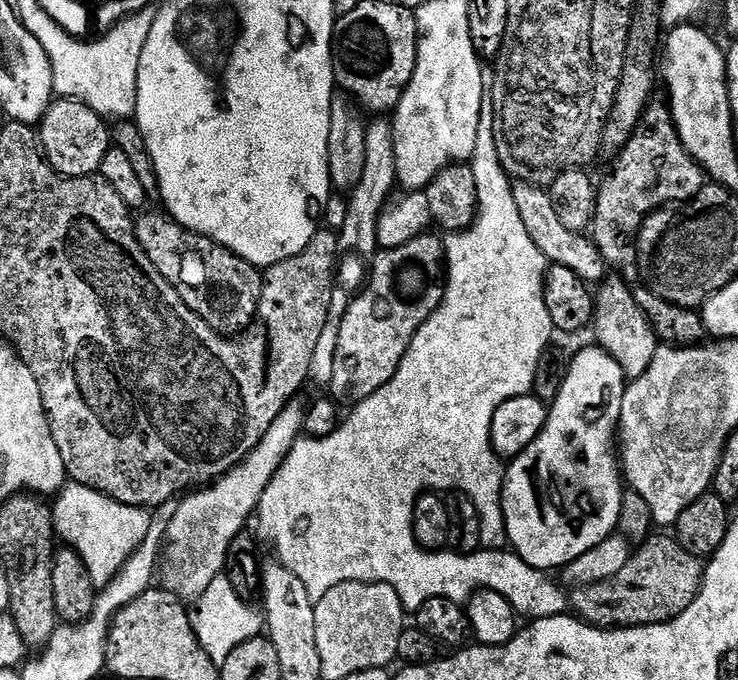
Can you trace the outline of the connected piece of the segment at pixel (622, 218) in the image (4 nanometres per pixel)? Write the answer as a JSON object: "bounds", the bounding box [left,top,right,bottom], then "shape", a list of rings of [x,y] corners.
{"bounds":[590,102,706,273],"shape":[[[653,102],[648,105],[648,109],[644,112],[644,117],[640,120],[640,125],[636,128],[636,135],[629,138],[626,142],[626,146],[619,149],[616,161],[612,164],[612,173],[605,178],[604,181],[599,181],[598,191],[596,193],[596,212],[592,215],[592,223],[590,225],[590,239],[593,244],[595,244],[597,250],[602,254],[605,265],[611,266],[612,264],[616,268],[621,268],[624,272],[635,273],[638,269],[638,258],[636,257],[636,239],[640,233],[640,228],[644,224],[644,219],[650,215],[651,212],[656,211],[657,208],[662,208],[666,204],[675,204],[677,200],[689,200],[694,198],[702,189],[706,183],[706,173],[694,157],[686,150],[686,146],[680,141],[680,135],[676,129],[676,124],[672,121],[672,110],[667,103]]]}

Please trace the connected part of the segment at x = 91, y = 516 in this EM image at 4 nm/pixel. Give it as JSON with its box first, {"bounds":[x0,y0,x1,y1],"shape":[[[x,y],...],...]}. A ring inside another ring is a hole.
{"bounds":[58,483,137,586],"shape":[[[65,483],[58,493],[58,536],[67,547],[75,548],[97,586],[110,583],[124,561],[136,549],[137,509],[126,506],[84,484]],[[64,539],[64,540],[62,540]]]}

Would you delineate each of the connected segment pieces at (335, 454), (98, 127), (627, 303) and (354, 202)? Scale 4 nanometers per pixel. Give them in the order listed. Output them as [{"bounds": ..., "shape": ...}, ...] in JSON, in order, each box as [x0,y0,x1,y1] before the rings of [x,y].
[{"bounds":[258,98,570,620],"shape":[[[485,98],[482,102],[482,114],[478,122],[478,142],[474,146],[470,166],[474,170],[474,178],[478,186],[478,211],[476,220],[473,224],[464,229],[463,232],[454,232],[443,237],[444,254],[446,257],[446,287],[444,289],[444,301],[430,314],[430,318],[414,334],[414,342],[406,350],[394,378],[382,386],[370,398],[366,398],[360,404],[351,409],[352,412],[343,417],[342,423],[334,434],[329,436],[310,436],[305,435],[296,441],[296,445],[290,449],[287,458],[282,462],[279,470],[274,474],[270,483],[260,499],[258,517],[260,516],[260,528],[266,535],[272,539],[272,544],[276,547],[279,563],[284,564],[306,586],[310,598],[315,602],[321,600],[334,586],[342,582],[351,580],[361,580],[367,584],[389,584],[398,590],[398,598],[404,604],[405,609],[415,610],[435,596],[445,596],[454,602],[464,604],[469,601],[473,595],[480,589],[497,591],[498,594],[504,595],[509,600],[510,606],[521,617],[528,616],[532,620],[541,620],[551,616],[563,616],[569,611],[570,596],[566,591],[563,592],[558,585],[552,580],[547,580],[545,573],[538,568],[531,568],[521,558],[516,555],[515,551],[508,552],[487,552],[481,550],[461,554],[451,550],[429,550],[421,548],[420,543],[414,538],[412,529],[412,515],[416,498],[422,492],[429,490],[459,490],[464,491],[466,488],[472,488],[468,480],[476,480],[476,476],[492,476],[488,484],[496,484],[496,476],[505,476],[505,469],[502,467],[501,457],[497,456],[496,451],[492,448],[492,419],[502,406],[510,398],[529,395],[533,391],[535,374],[538,370],[539,359],[542,354],[549,348],[551,336],[554,335],[554,329],[550,318],[550,312],[546,308],[544,301],[544,279],[546,271],[546,259],[542,250],[534,244],[533,238],[526,232],[526,226],[523,225],[522,218],[519,217],[518,207],[515,206],[514,194],[512,193],[513,181],[505,172],[502,162],[498,158],[498,146],[496,145],[496,108],[493,106],[491,99]]]},{"bounds":[38,99,110,176],"shape":[[[53,99],[38,123],[38,143],[44,159],[48,161],[48,165],[55,172],[63,176],[97,175],[102,166],[102,158],[106,158],[110,147],[110,128],[104,124],[107,124],[105,117],[98,115],[94,110],[90,110],[90,106],[86,106],[81,100]]]},{"bounds":[595,279,658,381],"shape":[[[605,279],[602,286],[595,289],[595,317],[596,328],[595,343],[604,351],[612,355],[614,360],[622,366],[625,377],[629,381],[637,380],[642,374],[646,374],[646,366],[654,358],[658,347],[658,337],[652,322],[643,312],[635,300],[633,289],[624,280]]]},{"bounds":[337,114,396,254],"shape":[[[384,114],[371,117],[365,125],[366,165],[363,166],[362,178],[349,193],[350,200],[337,239],[337,249],[353,248],[364,254],[373,251],[376,243],[377,222],[384,210],[392,188],[396,186],[396,163],[394,162],[393,128],[391,119]]]}]

